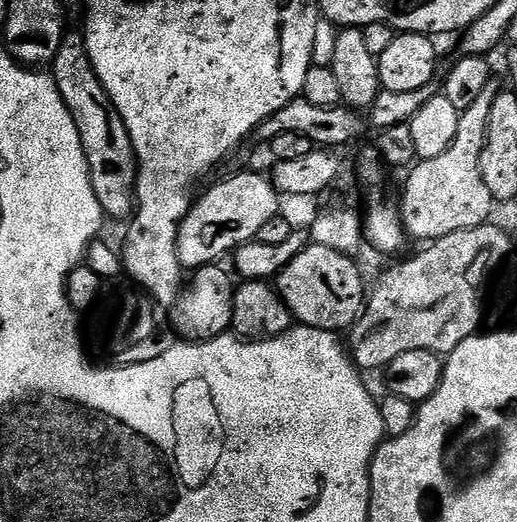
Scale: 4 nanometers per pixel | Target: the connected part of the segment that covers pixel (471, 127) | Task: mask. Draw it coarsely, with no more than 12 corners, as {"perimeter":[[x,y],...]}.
{"perimeter":[[492,79],[460,113],[449,151],[406,174],[408,238],[488,224],[481,179]]}

